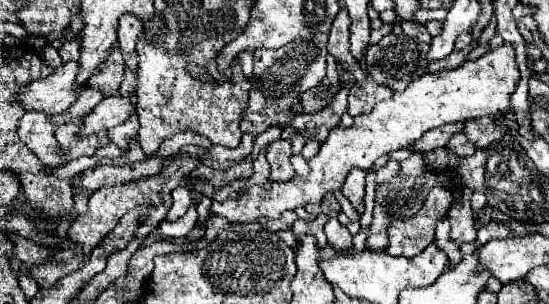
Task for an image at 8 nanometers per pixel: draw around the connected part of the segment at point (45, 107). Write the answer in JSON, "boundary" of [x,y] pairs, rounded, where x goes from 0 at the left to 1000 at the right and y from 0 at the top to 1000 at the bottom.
{"boundary":[[[124,201],[113,207],[91,253],[77,266],[62,266],[47,293],[36,299],[36,332],[47,365],[80,365],[91,378],[117,372],[135,332],[142,326],[142,306],[157,280],[138,273],[142,253],[142,207]]]}

